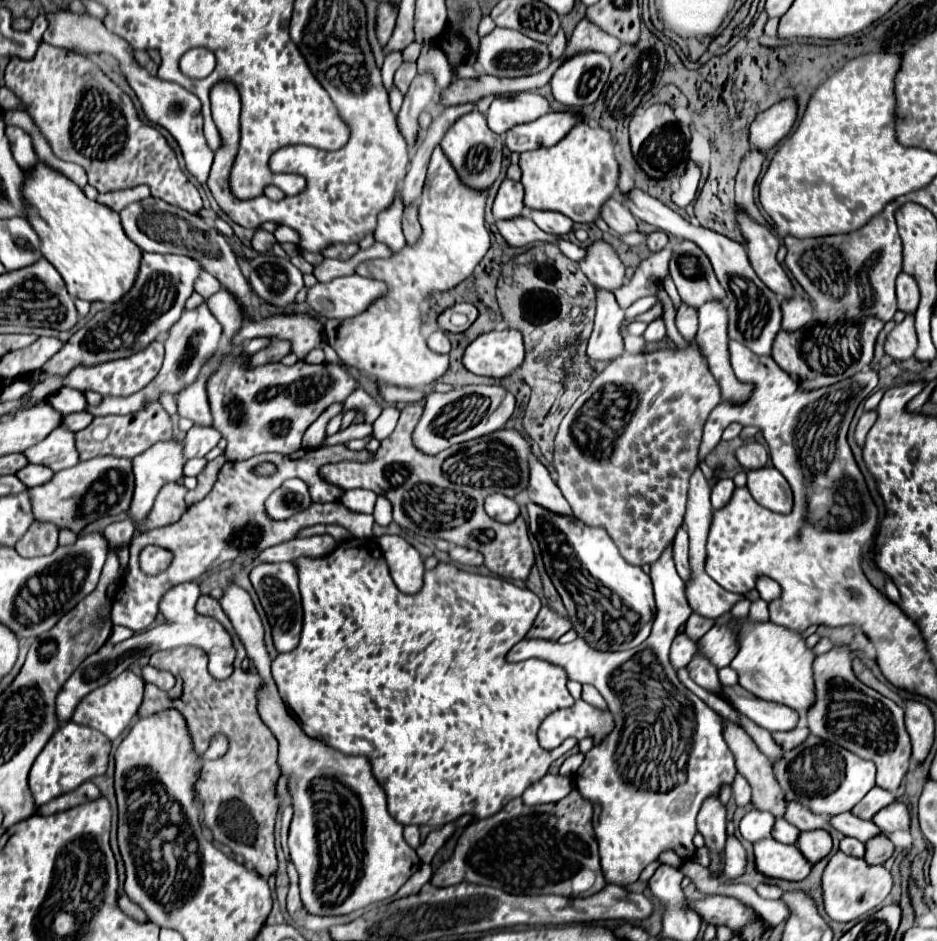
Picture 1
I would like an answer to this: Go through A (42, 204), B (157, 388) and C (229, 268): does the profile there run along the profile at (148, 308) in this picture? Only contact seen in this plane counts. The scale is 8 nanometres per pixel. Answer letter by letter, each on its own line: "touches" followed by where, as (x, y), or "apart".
A: touches (132, 285)
B: touches (175, 323)
C: touches (178, 254)

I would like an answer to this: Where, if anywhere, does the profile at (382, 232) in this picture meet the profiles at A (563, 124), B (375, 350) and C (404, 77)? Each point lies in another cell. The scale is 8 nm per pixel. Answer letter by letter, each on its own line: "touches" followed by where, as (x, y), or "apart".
A: apart
B: touches (399, 250)
C: apart

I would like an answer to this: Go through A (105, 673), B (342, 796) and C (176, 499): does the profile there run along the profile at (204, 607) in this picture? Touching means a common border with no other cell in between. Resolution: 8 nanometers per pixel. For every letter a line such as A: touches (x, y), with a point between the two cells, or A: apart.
A: touches (212, 616)
B: touches (227, 616)
C: apart

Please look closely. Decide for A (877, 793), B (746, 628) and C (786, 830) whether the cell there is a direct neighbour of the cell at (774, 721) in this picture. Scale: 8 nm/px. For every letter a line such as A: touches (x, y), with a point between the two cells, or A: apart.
A: apart
B: touches (771, 700)
C: apart

